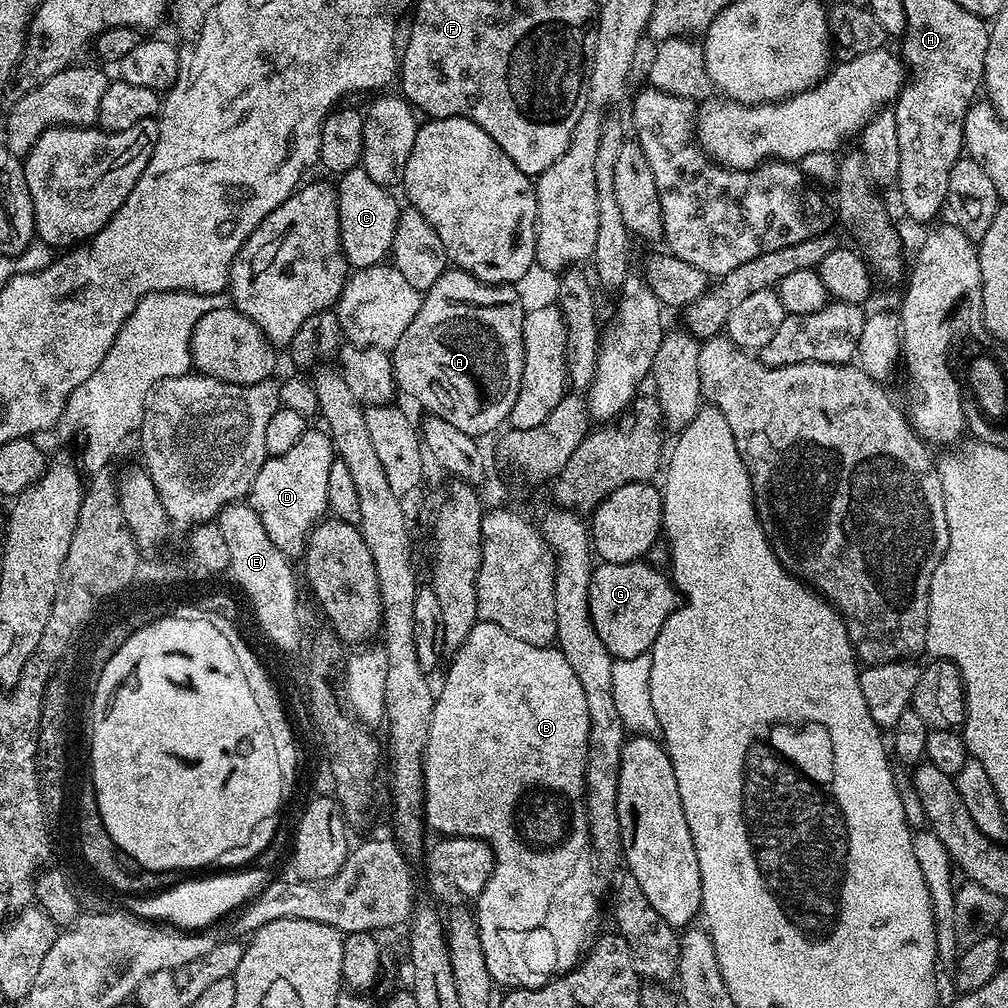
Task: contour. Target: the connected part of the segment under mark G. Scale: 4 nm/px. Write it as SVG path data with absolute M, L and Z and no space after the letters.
M600 562L592 569L592 581L588 587L588 614L594 622L594 630L598 630L598 638L602 638L602 646L613 658L625 660L638 658L638 654L649 651L658 638L666 618L678 607L678 593L675 584L667 575L664 576L656 568L644 564L648 562L633 562L630 564L610 564Z

